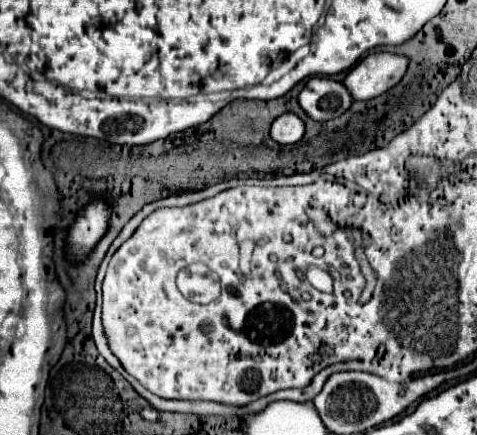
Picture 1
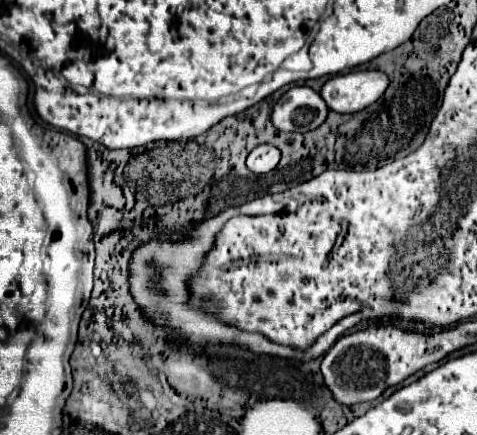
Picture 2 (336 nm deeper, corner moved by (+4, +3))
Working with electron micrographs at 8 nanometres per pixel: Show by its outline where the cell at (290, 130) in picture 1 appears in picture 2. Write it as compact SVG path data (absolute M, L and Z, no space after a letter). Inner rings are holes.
M261 144L247 156L247 168L257 176L267 174L279 164L279 156L281 156L281 152L275 146Z

